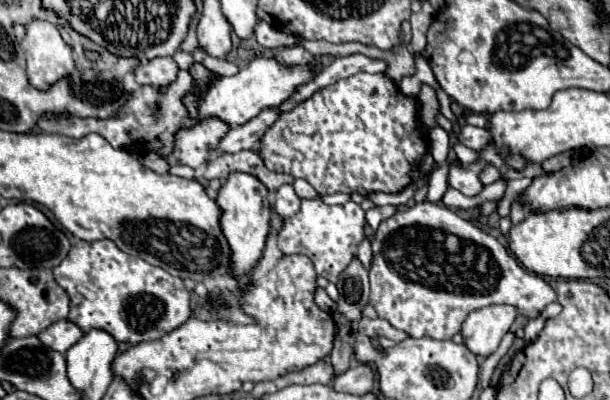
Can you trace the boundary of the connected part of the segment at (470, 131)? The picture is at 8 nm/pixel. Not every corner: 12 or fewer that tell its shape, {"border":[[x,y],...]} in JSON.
{"border":[[466,124],[458,142],[480,150],[488,142],[488,130]]}

